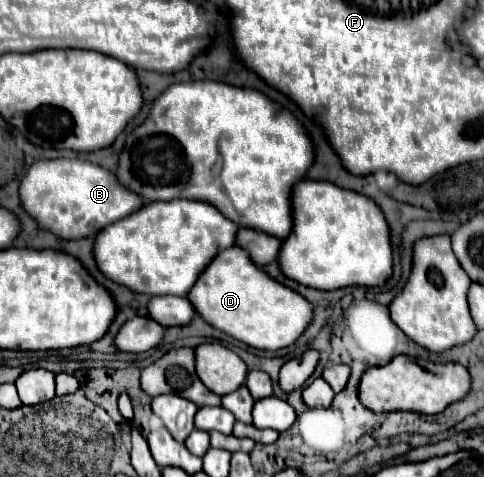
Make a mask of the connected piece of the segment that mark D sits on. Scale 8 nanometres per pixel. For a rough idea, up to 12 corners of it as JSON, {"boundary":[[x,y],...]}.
{"boundary":[[245,249],[217,253],[187,297],[265,351],[293,345],[311,301]]}

